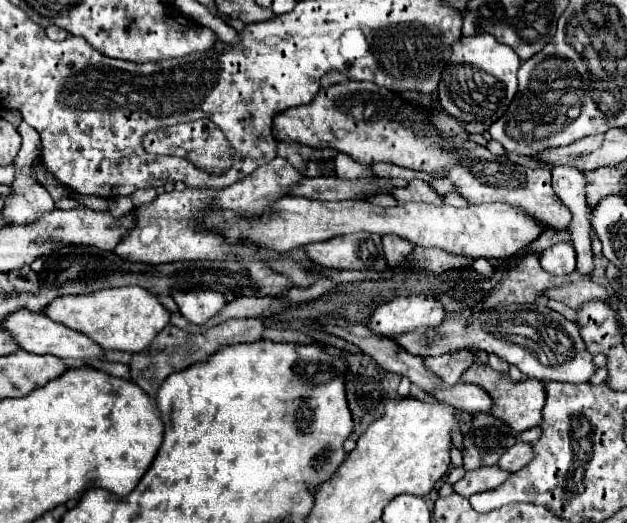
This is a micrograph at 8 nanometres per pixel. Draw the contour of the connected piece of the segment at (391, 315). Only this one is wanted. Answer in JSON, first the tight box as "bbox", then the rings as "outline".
{"bbox":[369,296,445,338],"outline":[[[397,296],[375,308],[369,328],[387,338],[421,326],[437,326],[445,320],[445,308],[435,296]]]}

